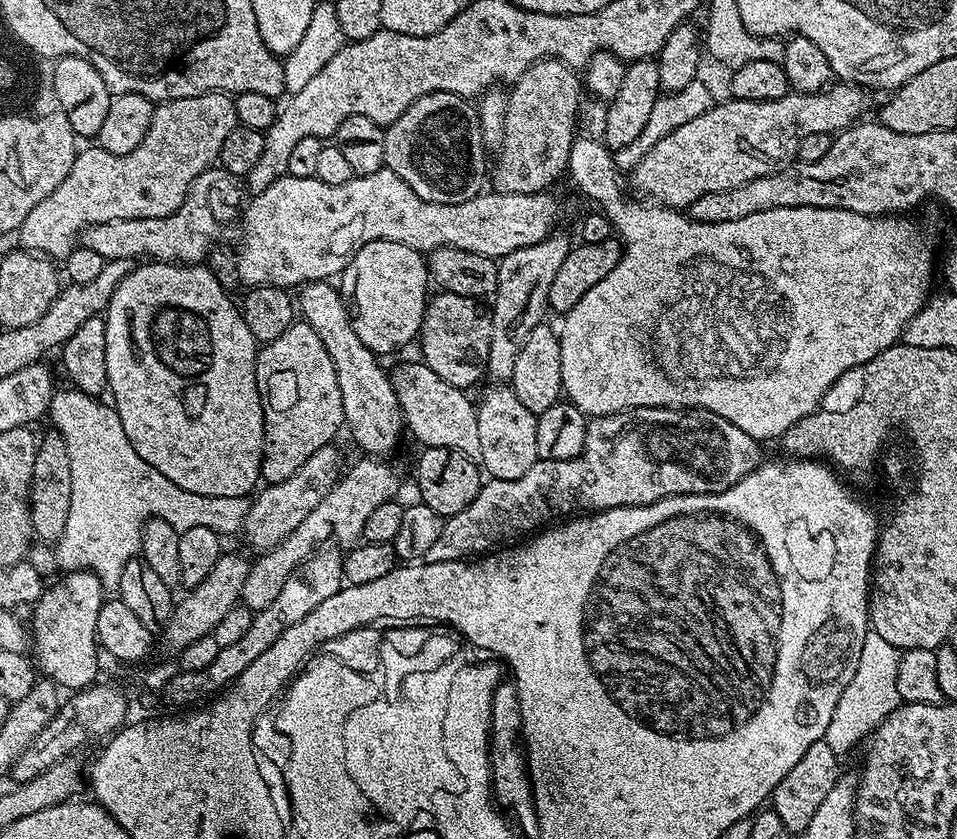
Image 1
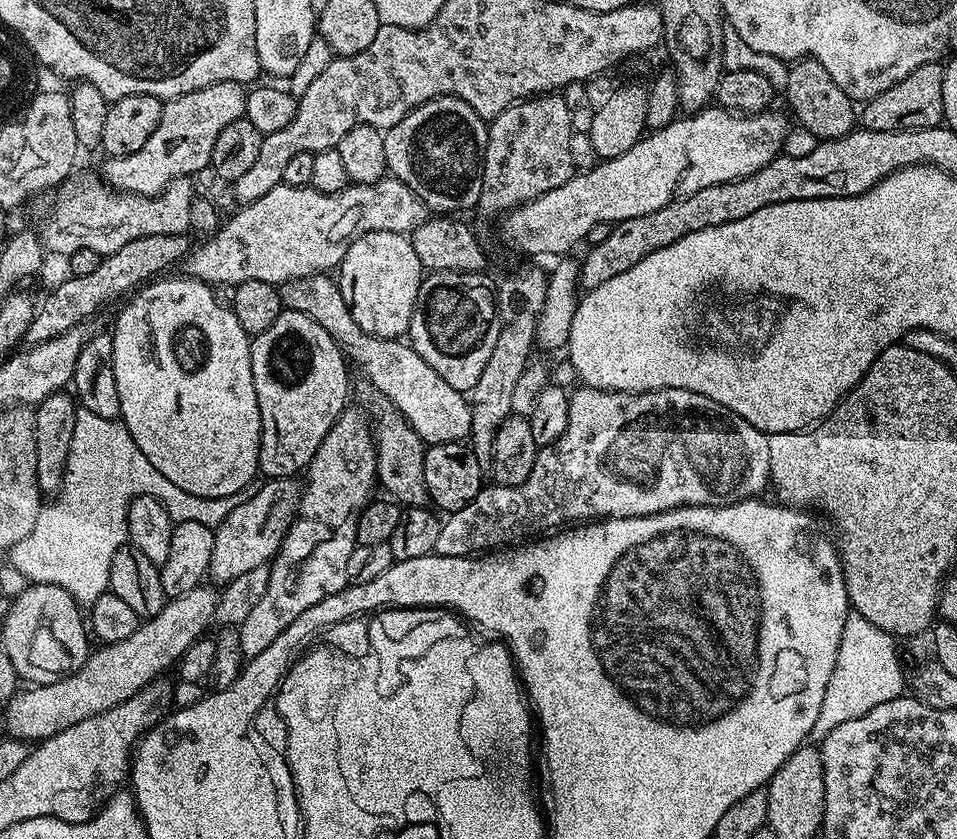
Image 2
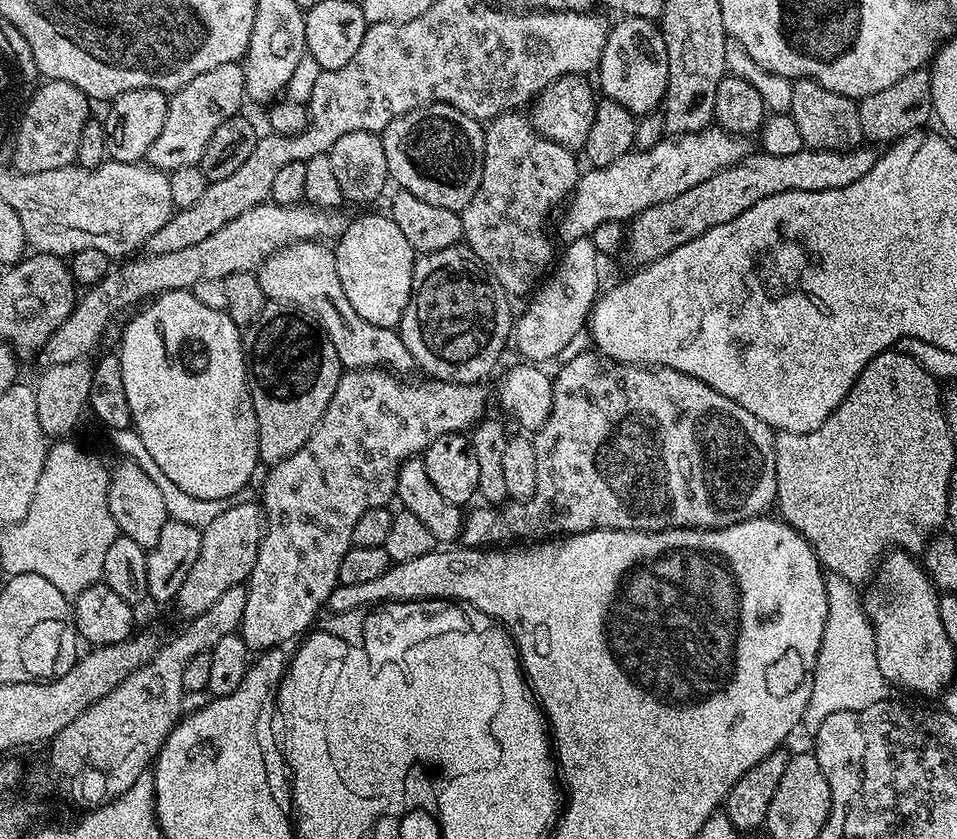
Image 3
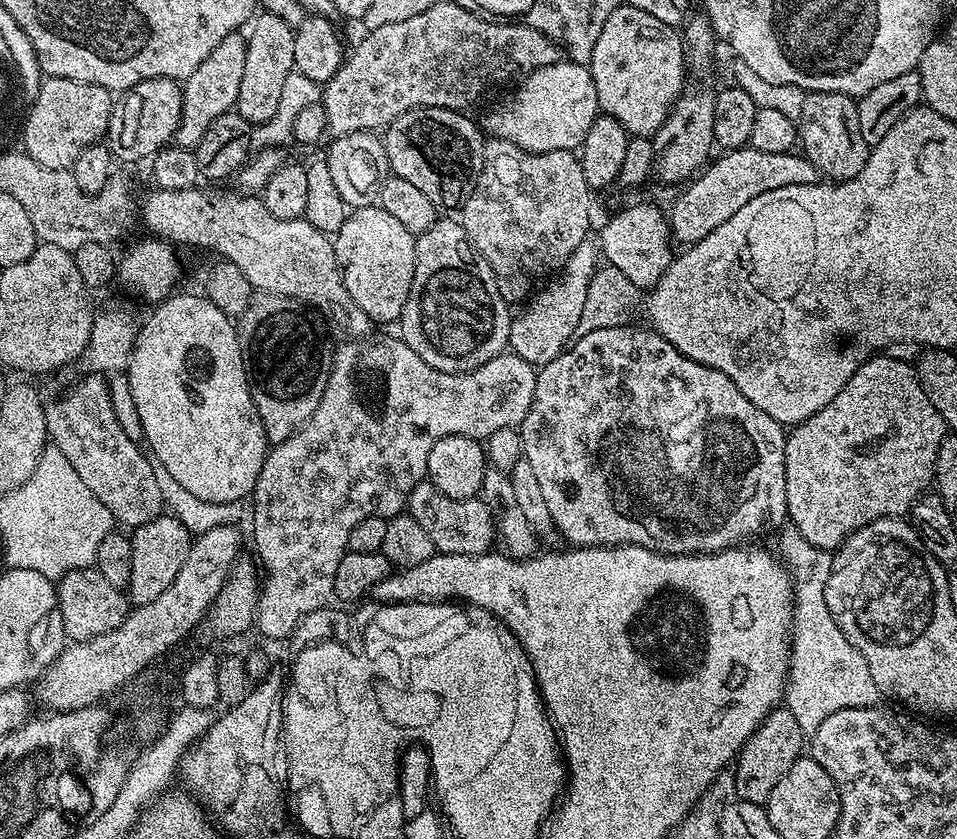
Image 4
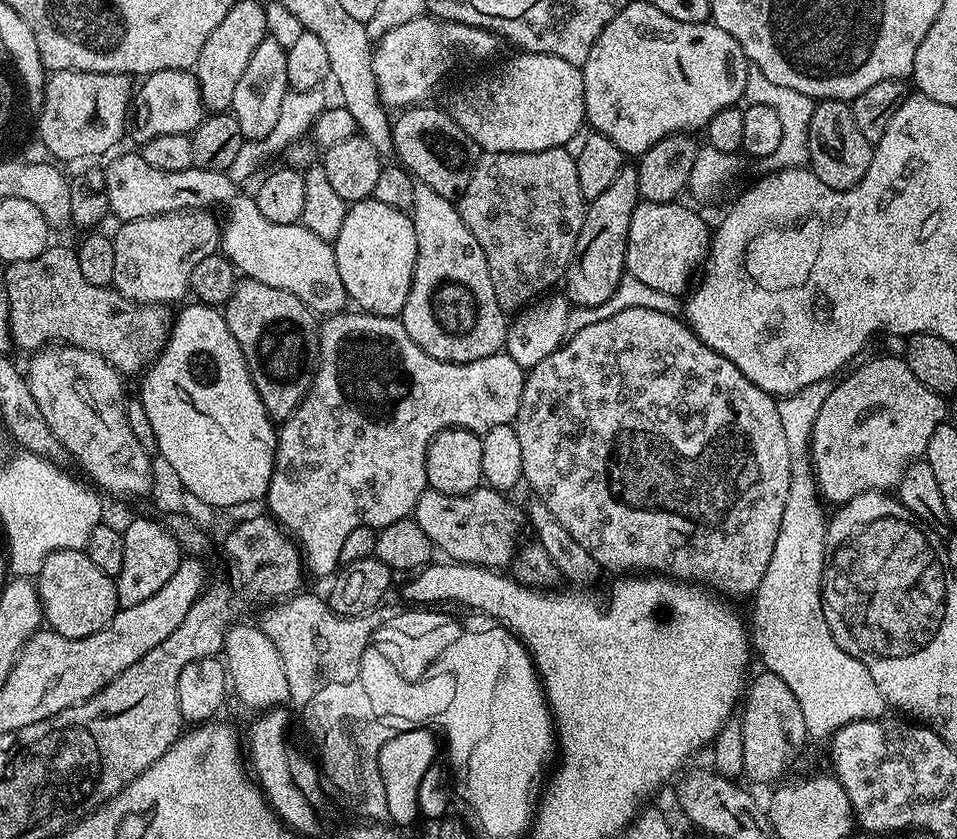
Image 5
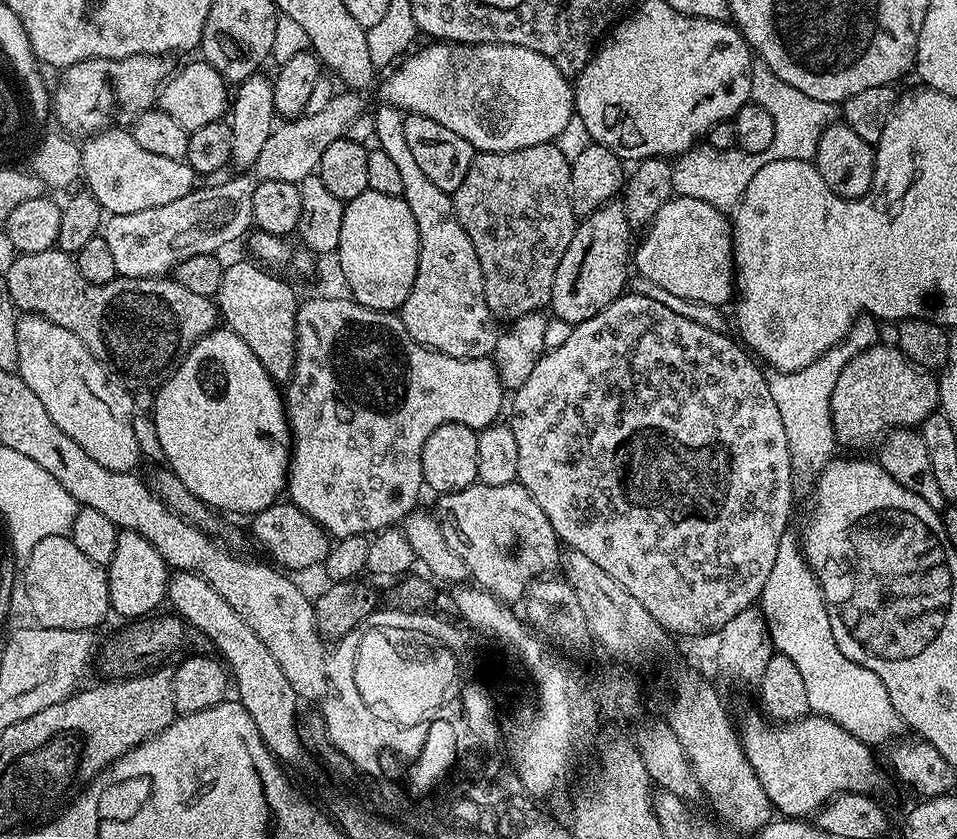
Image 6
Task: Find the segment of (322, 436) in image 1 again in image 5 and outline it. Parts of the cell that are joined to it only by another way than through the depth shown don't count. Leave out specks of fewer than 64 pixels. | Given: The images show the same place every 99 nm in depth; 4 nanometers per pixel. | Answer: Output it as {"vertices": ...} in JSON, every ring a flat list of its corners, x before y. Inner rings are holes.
{"vertices":[[244,278,237,283,228,303,223,305,222,315,230,334,234,334,246,358,248,373,269,416,276,422,287,420,306,398,316,377,316,365,320,359,320,324,317,313,310,311,301,300,294,298,294,294,286,290,278,290,274,286,266,286,266,282]]}

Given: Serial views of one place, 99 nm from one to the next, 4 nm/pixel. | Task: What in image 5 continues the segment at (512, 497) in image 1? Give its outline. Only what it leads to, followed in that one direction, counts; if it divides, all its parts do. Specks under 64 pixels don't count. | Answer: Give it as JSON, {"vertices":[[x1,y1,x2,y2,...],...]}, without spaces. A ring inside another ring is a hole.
{"vertices":[[648,309,621,310,618,314,613,314,610,318,586,326,573,336,567,337,566,343,568,344,568,360,584,360,584,368,580,368,580,384,576,384,576,368,572,368,572,364,568,364,568,404,560,404,560,416,548,416,548,436,518,436,518,443,522,446,523,483,529,484,536,491,533,492,535,499,541,500,550,510,550,514,554,514,554,518,558,518,558,522,562,522,562,526,566,526,566,530,570,530,573,538,582,542,582,546,586,546,586,550,593,556,601,569,608,571,609,568,610,571,616,572,612,574,655,574,674,580,699,582,701,585,707,586,717,593,727,594,729,597,751,597,755,593,756,587,762,582,762,574,766,574,766,566,770,566,770,554,774,554,774,542,778,542,778,526,782,526,782,510,786,510,786,494,790,494,792,451,790,446,786,446,786,434,782,431,782,418,778,418,777,401,758,386,754,386,750,382,750,378,746,378,746,374,742,374,742,370,738,370,738,366,734,366,734,362,730,362,730,358,722,358,722,354,710,350,710,346,703,344,679,315,671,316,661,311]]}

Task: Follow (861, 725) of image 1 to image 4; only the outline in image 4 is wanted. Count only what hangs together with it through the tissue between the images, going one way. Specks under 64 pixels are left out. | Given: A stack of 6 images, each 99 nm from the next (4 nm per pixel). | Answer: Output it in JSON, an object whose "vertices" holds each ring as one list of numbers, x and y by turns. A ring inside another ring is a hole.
{"vertices":[[793,526,779,529,780,552,789,576,792,577,794,607,788,658,786,706,806,734,814,733,830,714,847,708,870,708,879,705,882,693,870,678,866,658,842,634,838,622,824,601,824,583,832,573,833,553,806,540],[784,555,784,556,783,556]]}

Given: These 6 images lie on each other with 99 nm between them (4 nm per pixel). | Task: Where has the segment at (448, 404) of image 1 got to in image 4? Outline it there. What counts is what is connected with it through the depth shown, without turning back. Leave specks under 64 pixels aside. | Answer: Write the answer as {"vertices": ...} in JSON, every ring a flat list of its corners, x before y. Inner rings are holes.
{"vertices":[[197,186,186,190,168,190,156,188,148,196,148,201,141,203,138,216,149,228,151,235,163,238,173,245,197,244,200,248,209,248,221,260,234,262,246,278,250,278,253,289,257,293,269,292,279,296,289,296,301,300,321,317,328,319,327,327,341,332,344,338,359,338,373,331,374,322,350,298,350,290,346,290,344,279,340,273,340,264,336,261,336,249,333,241,325,233,320,232,303,218,299,220,283,220,274,218,270,210,266,210,263,199,256,194,241,194,239,191,223,192,220,186]]}

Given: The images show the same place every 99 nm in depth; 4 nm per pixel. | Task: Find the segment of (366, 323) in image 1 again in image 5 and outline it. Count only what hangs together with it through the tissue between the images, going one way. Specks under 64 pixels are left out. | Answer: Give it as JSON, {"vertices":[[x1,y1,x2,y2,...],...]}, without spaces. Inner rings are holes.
{"vertices":[[373,200,355,201,346,214,346,222,342,222,342,231,334,242,338,274,342,274,342,286,348,292,348,299,357,309,370,312,374,316,399,317,406,306,406,298,412,289,414,266,418,242,414,234,412,217,407,211,385,206]]}

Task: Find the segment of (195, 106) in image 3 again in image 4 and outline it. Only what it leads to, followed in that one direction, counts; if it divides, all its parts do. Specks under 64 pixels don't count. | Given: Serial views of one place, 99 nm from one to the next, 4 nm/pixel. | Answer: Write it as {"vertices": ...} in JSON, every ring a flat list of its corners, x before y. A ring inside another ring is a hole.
{"vertices":[[232,32,222,38,222,42,218,42,218,46,210,52,210,58,206,58,206,62,202,62,202,66,183,81,182,118,174,137,179,147,196,149,210,122,235,109,238,86,242,86,242,70,246,70,247,49,247,39,240,32]]}

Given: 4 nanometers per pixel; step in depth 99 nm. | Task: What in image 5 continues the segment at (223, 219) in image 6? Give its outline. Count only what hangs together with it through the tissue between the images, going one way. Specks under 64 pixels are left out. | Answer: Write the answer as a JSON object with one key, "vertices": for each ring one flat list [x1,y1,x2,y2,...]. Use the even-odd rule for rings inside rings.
{"vertices":[[189,210,152,216,150,219,123,221,117,232,113,233,114,242,114,282,116,291,136,303,171,304,187,295,191,285,193,270,204,258,215,255,220,248,221,223,208,210]]}

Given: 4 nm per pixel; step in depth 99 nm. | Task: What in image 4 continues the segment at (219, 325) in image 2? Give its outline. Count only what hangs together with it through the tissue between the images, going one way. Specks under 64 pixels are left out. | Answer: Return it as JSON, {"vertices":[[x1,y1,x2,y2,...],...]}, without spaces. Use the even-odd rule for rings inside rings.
{"vertices":[[172,294,157,303,151,310,153,310,152,317,149,320,147,317,140,325,140,333,126,369,130,391,134,393,134,402,138,406,139,416,142,417,144,444,147,451,154,457,155,463,166,469,170,473,170,478,174,478,174,482,178,482,178,486,190,490,190,494,195,494,196,497,202,498,206,502,234,502,251,497,252,488,258,482,258,474,262,470,262,462,268,455,270,445,262,430,262,418,258,418,258,410,254,406,254,398,250,394,248,371,244,368,237,325,229,316,222,314,222,310,218,310,218,306,214,306,200,294,197,296]]}

